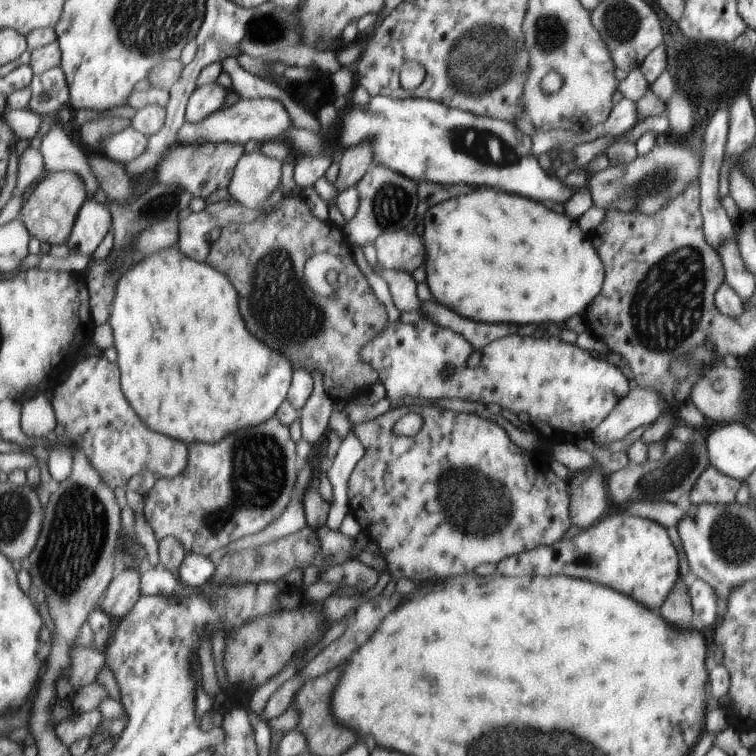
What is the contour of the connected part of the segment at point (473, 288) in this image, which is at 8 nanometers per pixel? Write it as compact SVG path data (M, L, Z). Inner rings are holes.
M492 188L476 190L426 212L426 283L436 302L448 309L462 312L462 316L478 322L492 324L564 324L568 318L584 315L588 304L597 299L604 284L605 269L590 240L582 234L580 226L548 210L544 204L532 202Z

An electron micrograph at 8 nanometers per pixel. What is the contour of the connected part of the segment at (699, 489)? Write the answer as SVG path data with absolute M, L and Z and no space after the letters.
M711 465L697 480L687 505L738 504L738 492L742 492L742 485L740 480L718 473Z

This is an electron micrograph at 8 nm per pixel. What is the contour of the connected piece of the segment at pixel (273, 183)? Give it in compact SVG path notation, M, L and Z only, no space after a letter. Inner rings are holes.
M259 147L244 154L228 187L231 198L246 208L260 209L260 204L266 204L270 194L278 188L283 163L261 154Z

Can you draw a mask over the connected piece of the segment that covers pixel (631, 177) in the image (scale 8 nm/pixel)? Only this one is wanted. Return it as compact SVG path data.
M676 138L660 144L654 143L651 152L626 165L612 165L589 178L589 192L593 204L606 211L615 209L624 213L639 213L647 216L657 214L674 198L682 195L688 186L700 184L699 175L703 162L702 155L695 153L689 146Z

